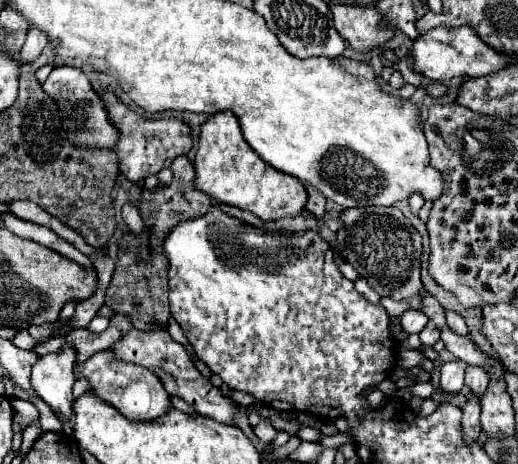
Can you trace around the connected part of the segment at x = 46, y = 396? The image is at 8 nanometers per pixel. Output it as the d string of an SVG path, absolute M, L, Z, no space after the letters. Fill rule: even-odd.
M65 343L59 351L47 353L39 357L31 371L31 387L33 391L55 411L63 413L67 421L63 423L65 433L73 433L71 429L71 403L73 403L73 383L75 383L75 359L77 349L71 343Z

